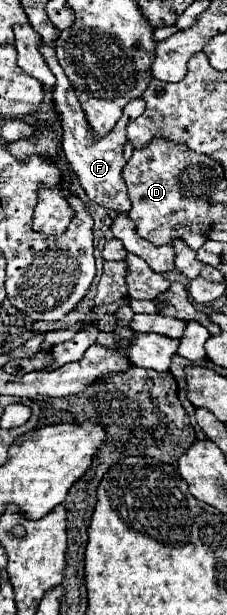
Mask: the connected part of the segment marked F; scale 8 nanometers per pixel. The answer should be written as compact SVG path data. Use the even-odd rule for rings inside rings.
M40 42L40 52L42 56L46 58L46 64L48 68L52 70L52 74L56 76L56 84L54 84L54 90L52 90L52 100L54 100L54 106L56 106L56 112L60 116L60 122L62 122L62 130L64 130L64 138L62 138L62 150L64 150L64 156L66 160L70 162L74 174L78 176L78 182L80 186L84 188L86 196L100 204L102 208L106 210L112 210L116 214L120 212L128 212L132 208L130 200L128 200L128 194L126 194L126 186L124 186L124 180L122 180L122 168L126 166L126 158L124 158L124 144L128 142L126 138L126 126L136 120L144 110L146 110L146 102L144 98L136 98L136 100L130 100L124 108L124 116L118 120L118 124L114 126L114 130L102 138L102 140L94 140L92 132L90 132L90 126L86 124L86 118L84 118L84 112L80 108L80 102L72 90L72 86L68 84L68 78L62 70L62 66L58 64L58 58L56 58L56 50L54 50L54 44L48 44L48 42Z

